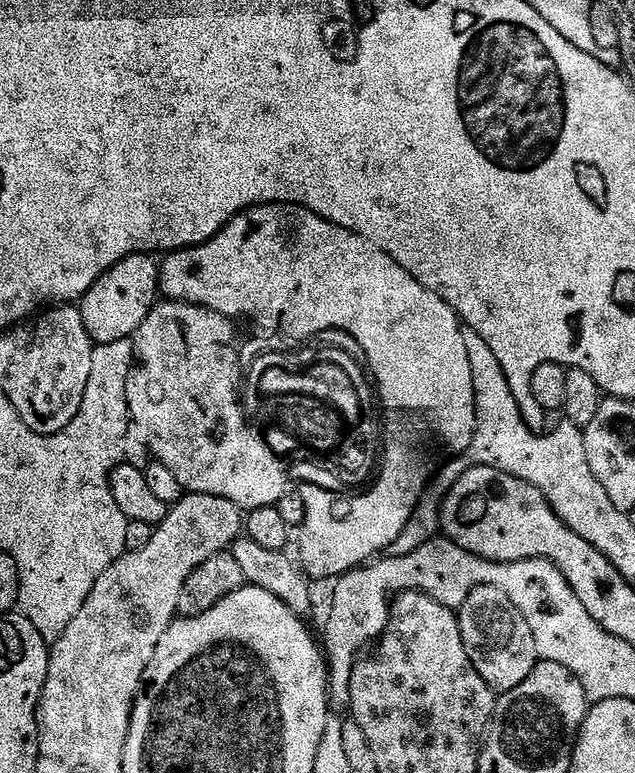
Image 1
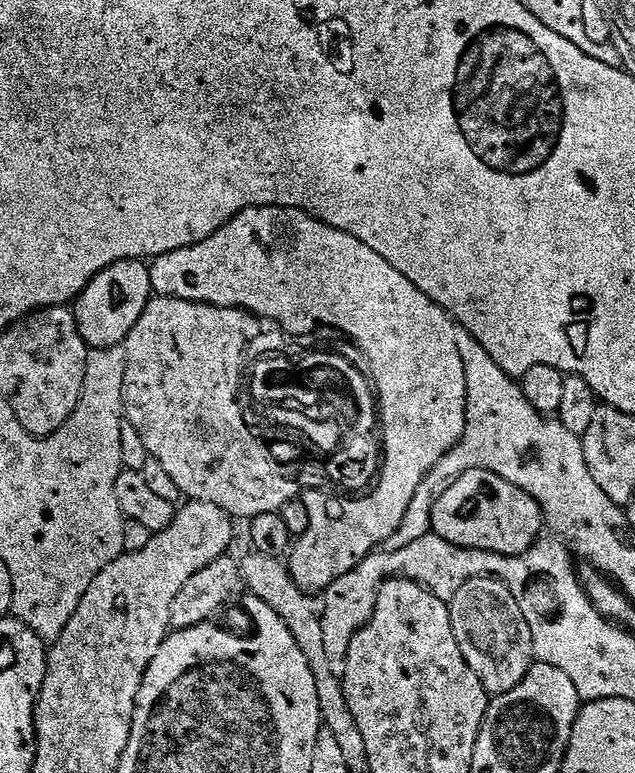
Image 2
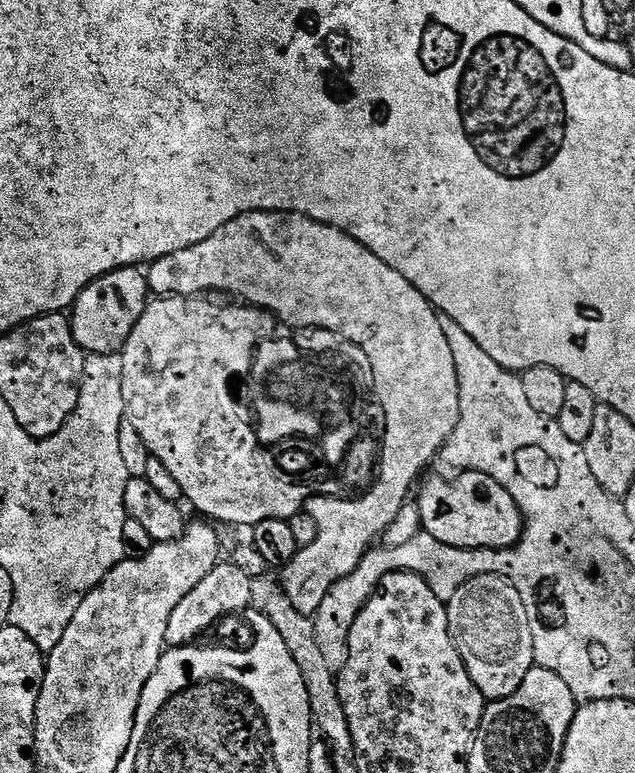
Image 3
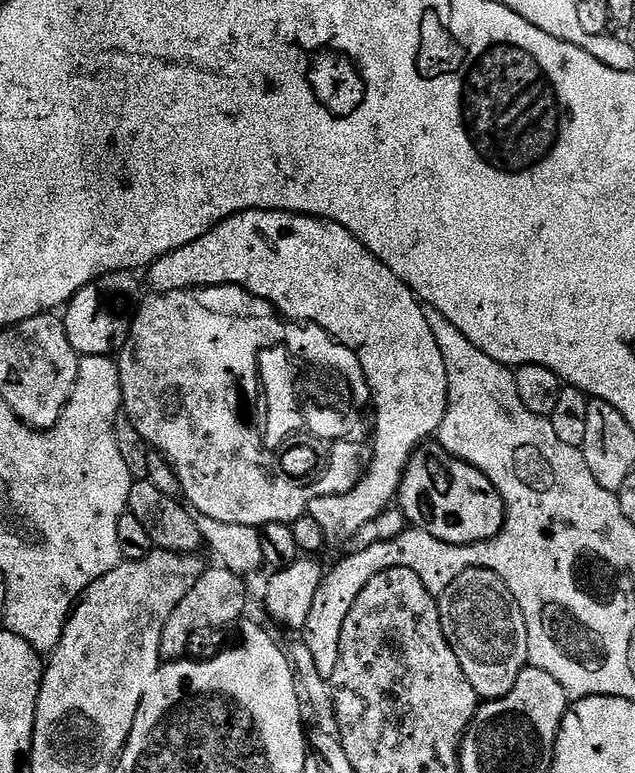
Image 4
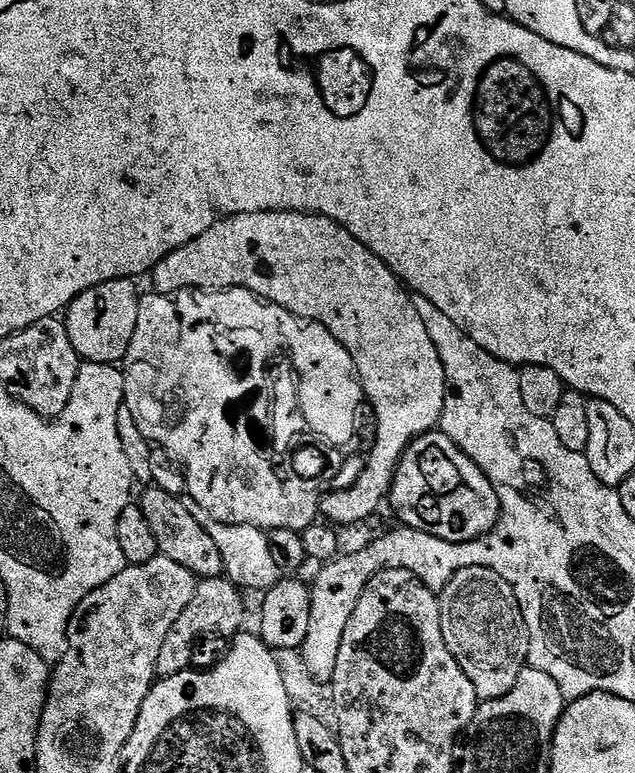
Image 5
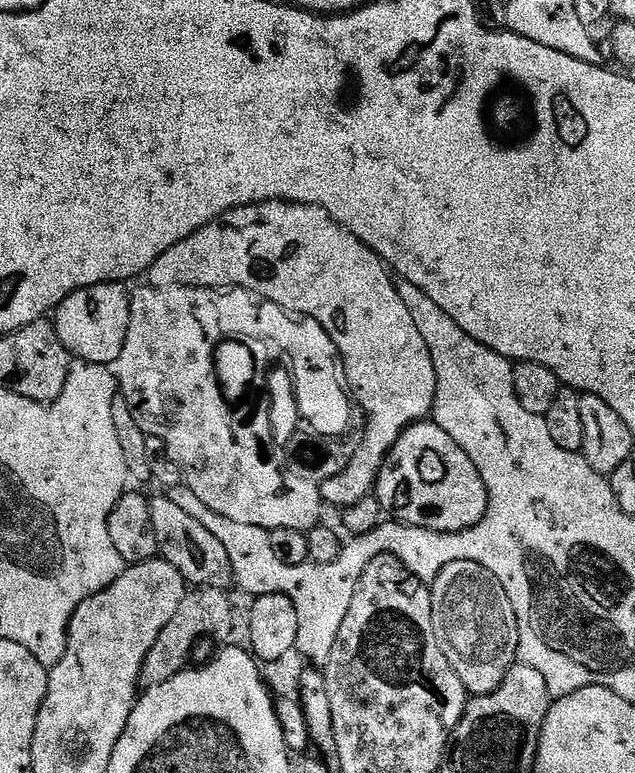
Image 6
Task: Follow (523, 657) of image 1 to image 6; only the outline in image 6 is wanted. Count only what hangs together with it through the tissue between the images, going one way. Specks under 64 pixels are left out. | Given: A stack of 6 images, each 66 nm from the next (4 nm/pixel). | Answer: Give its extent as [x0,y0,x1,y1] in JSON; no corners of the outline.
[430,562,520,696]

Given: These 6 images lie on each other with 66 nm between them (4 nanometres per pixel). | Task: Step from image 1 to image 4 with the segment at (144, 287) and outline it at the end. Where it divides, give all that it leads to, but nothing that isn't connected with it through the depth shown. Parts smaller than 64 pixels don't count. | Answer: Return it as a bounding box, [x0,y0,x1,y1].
[62,272,138,357]

